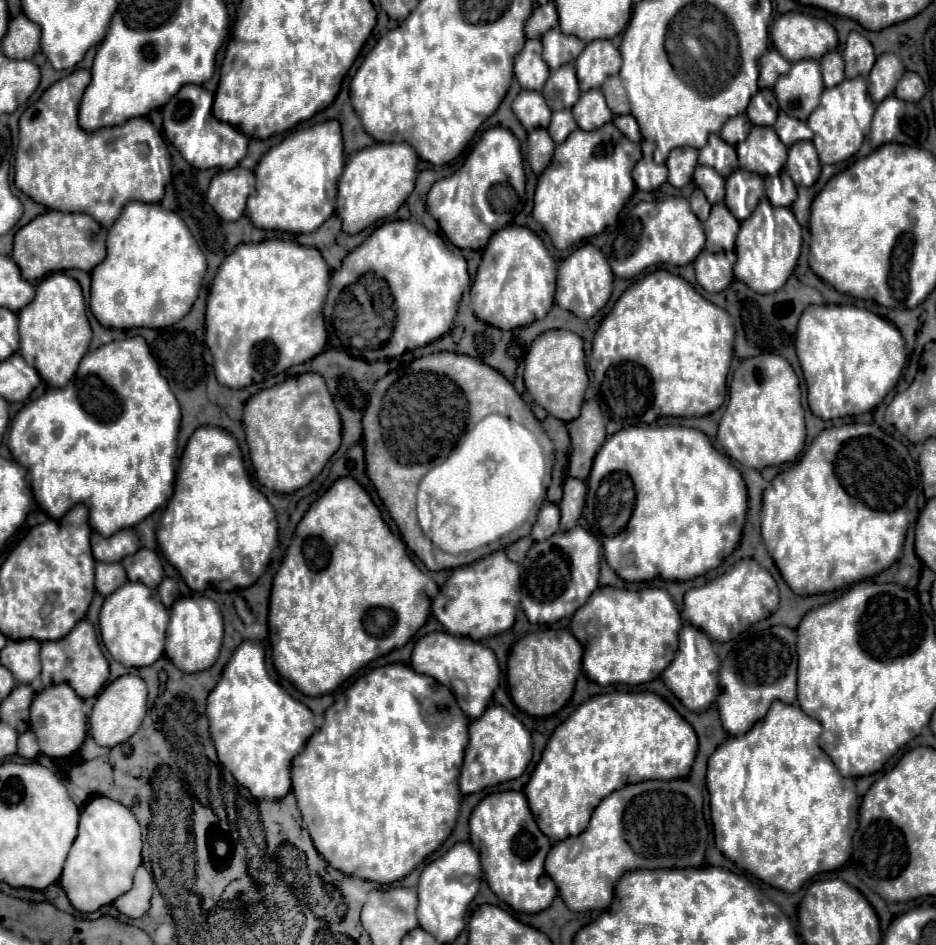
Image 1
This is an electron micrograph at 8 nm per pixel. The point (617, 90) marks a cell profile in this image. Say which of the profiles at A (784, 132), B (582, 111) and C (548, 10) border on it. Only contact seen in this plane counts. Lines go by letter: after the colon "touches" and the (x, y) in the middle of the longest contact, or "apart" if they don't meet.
A: apart
B: touches (606, 102)
C: apart

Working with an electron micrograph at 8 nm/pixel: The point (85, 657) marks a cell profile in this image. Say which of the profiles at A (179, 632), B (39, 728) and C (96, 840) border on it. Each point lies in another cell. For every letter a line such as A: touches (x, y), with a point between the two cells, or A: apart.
A: apart
B: touches (70, 687)
C: apart

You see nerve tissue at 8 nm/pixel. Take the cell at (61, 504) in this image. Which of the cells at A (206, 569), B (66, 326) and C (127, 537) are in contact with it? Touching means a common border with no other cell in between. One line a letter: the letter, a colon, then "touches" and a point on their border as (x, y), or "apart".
A: touches (173, 484)
B: touches (72, 376)
C: touches (113, 533)

